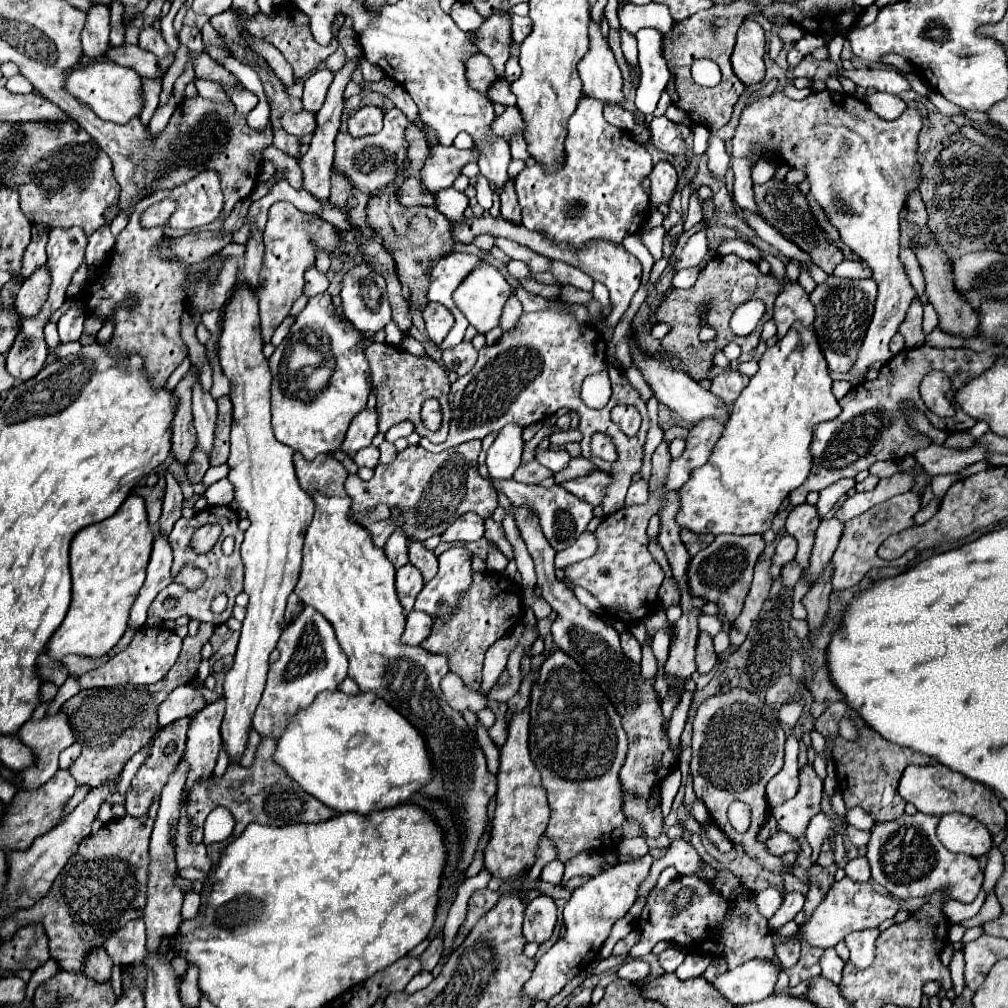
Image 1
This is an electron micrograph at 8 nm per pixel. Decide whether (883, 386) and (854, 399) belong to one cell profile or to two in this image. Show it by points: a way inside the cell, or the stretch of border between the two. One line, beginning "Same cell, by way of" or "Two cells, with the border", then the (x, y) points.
Same cell, by way of (873, 401)

